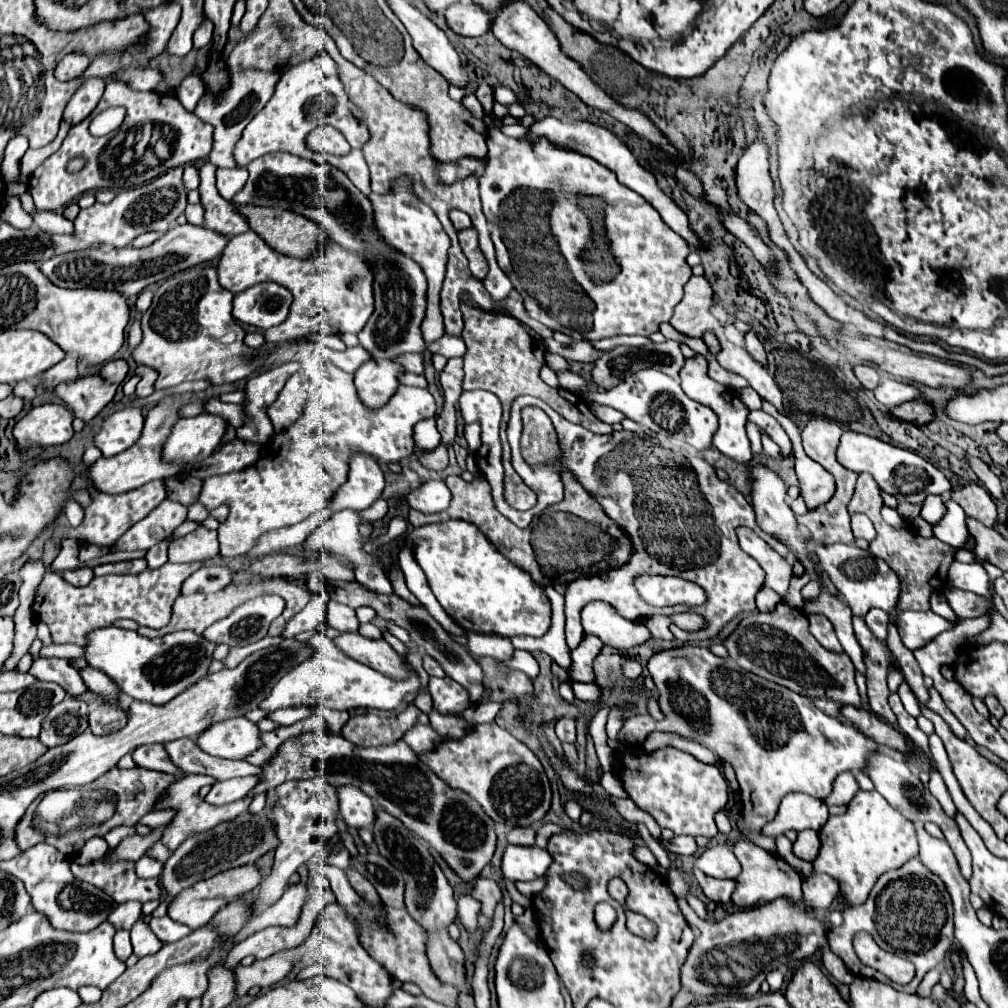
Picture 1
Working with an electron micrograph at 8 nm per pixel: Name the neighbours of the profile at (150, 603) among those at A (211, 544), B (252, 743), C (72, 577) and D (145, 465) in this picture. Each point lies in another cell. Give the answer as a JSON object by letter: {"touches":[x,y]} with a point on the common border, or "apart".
{"A":{"touches":[185,562]},"B":"apart","C":{"touches":[73,584]},"D":"apart"}

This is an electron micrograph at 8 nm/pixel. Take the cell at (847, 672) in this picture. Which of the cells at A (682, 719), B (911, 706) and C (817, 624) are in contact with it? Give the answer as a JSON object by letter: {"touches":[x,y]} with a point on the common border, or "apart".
{"A":{"touches":[789,689]},"B":"apart","C":{"touches":[818,640]}}

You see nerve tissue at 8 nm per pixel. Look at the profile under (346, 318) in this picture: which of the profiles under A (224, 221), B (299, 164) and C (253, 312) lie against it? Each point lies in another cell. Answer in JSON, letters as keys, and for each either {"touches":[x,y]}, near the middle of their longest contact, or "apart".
{"A":{"touches":[240,233]},"B":{"touches":[371,273]},"C":{"touches":[278,284]}}

